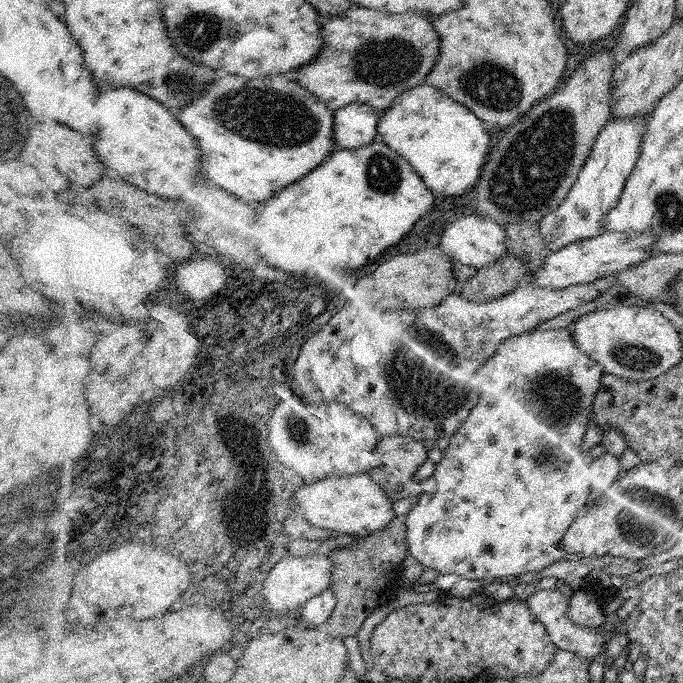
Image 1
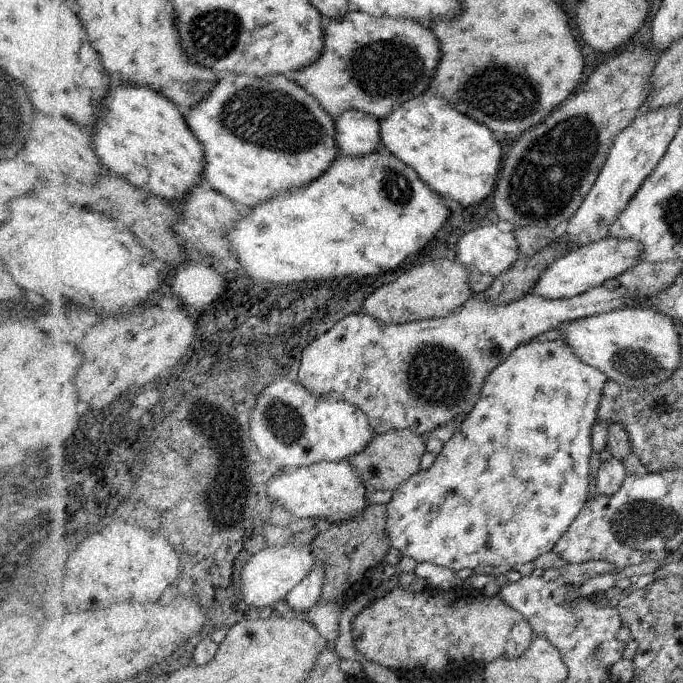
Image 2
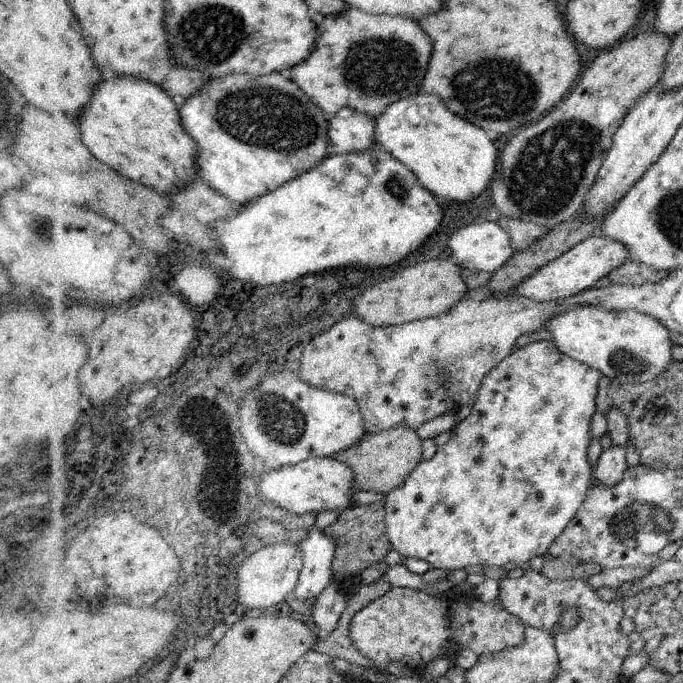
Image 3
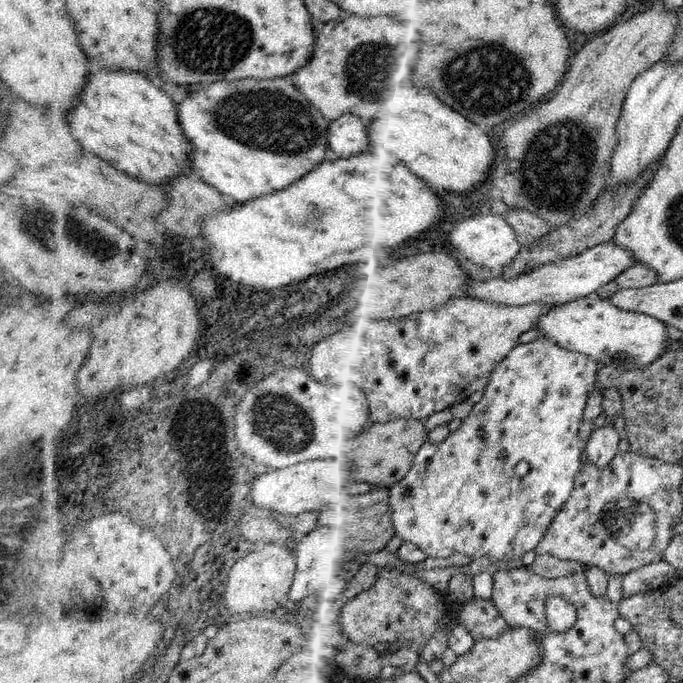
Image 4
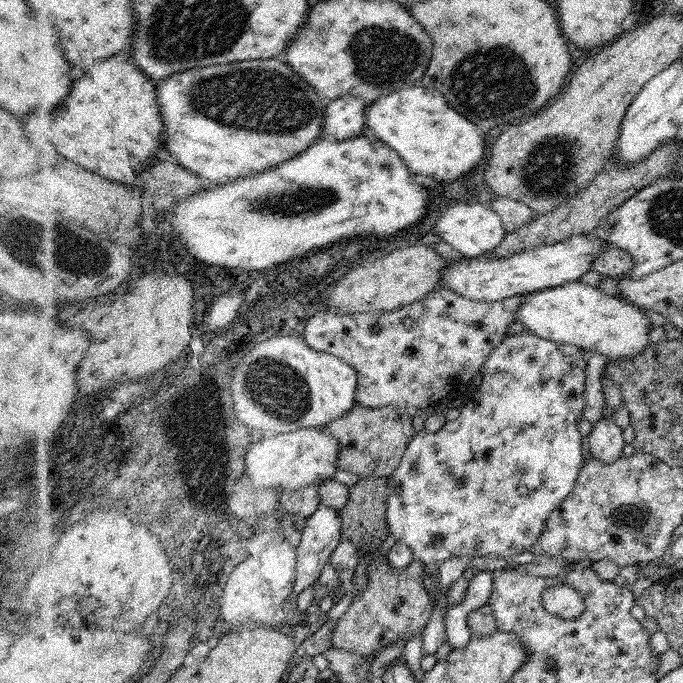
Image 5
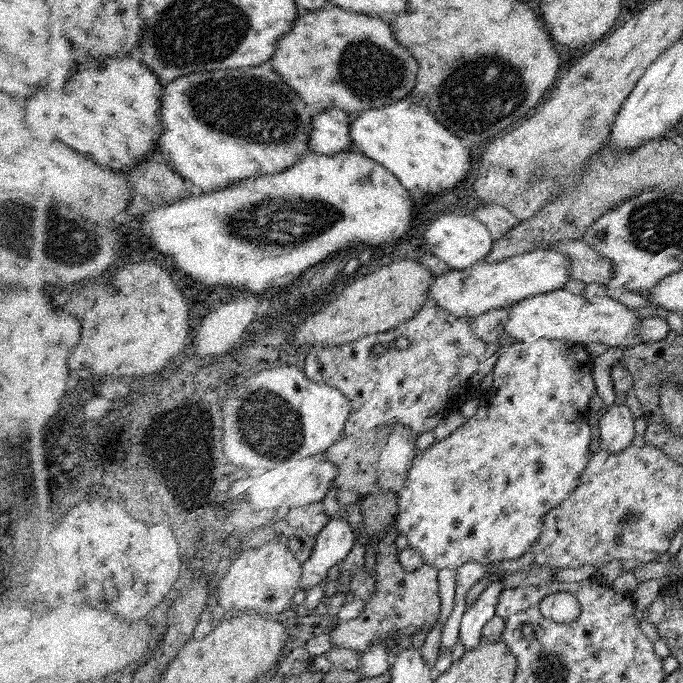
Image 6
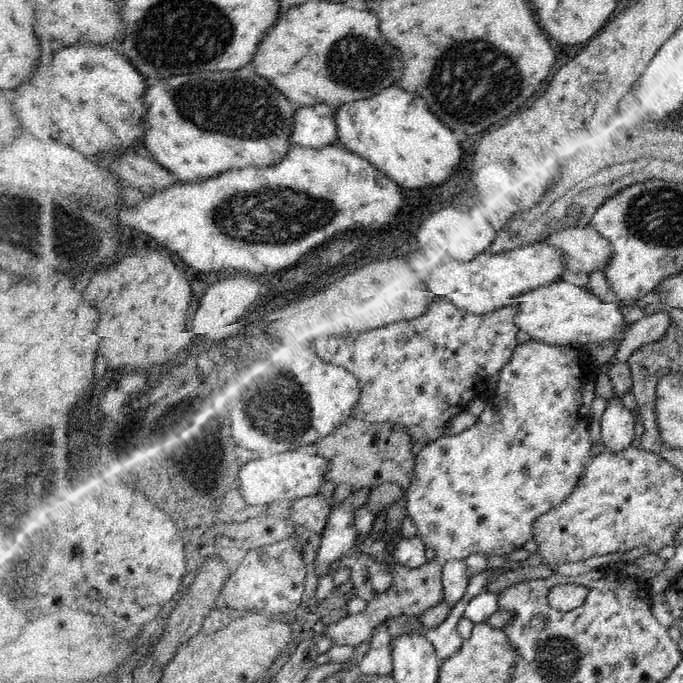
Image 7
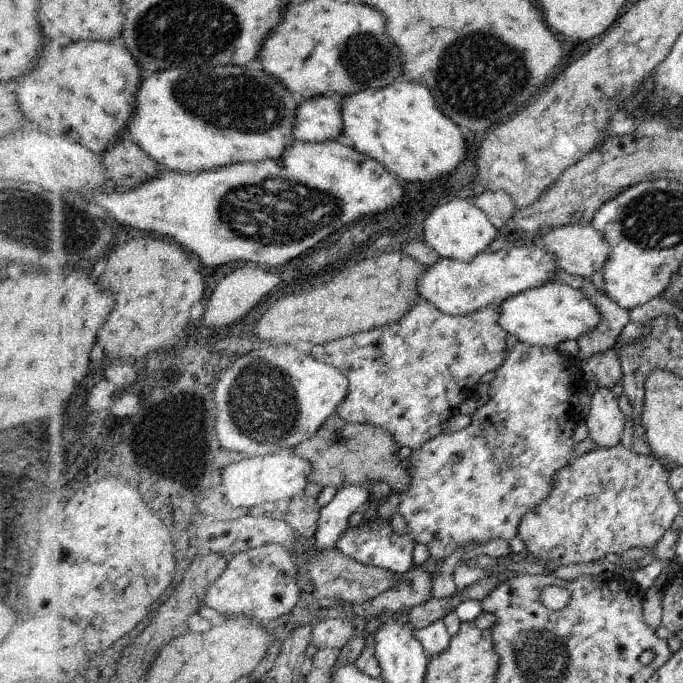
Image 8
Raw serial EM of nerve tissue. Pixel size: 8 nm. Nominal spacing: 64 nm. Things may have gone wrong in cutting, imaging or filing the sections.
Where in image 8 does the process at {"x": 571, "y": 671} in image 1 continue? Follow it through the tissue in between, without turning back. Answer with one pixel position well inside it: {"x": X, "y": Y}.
{"x": 464, "y": 676}

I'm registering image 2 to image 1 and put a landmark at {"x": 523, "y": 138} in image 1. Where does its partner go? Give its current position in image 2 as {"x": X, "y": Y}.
{"x": 541, "y": 148}

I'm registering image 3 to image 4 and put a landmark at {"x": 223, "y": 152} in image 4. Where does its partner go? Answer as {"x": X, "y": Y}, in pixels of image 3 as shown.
{"x": 216, "y": 147}

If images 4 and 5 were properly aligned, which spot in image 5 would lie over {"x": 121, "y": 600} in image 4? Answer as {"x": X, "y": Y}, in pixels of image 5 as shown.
{"x": 115, "y": 610}

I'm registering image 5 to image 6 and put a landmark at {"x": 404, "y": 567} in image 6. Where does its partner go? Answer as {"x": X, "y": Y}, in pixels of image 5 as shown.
{"x": 391, "y": 559}

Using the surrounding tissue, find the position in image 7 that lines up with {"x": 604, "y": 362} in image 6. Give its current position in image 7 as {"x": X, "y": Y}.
{"x": 606, "y": 370}

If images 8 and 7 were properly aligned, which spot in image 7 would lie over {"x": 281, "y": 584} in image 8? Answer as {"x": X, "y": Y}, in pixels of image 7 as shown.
{"x": 291, "y": 581}

